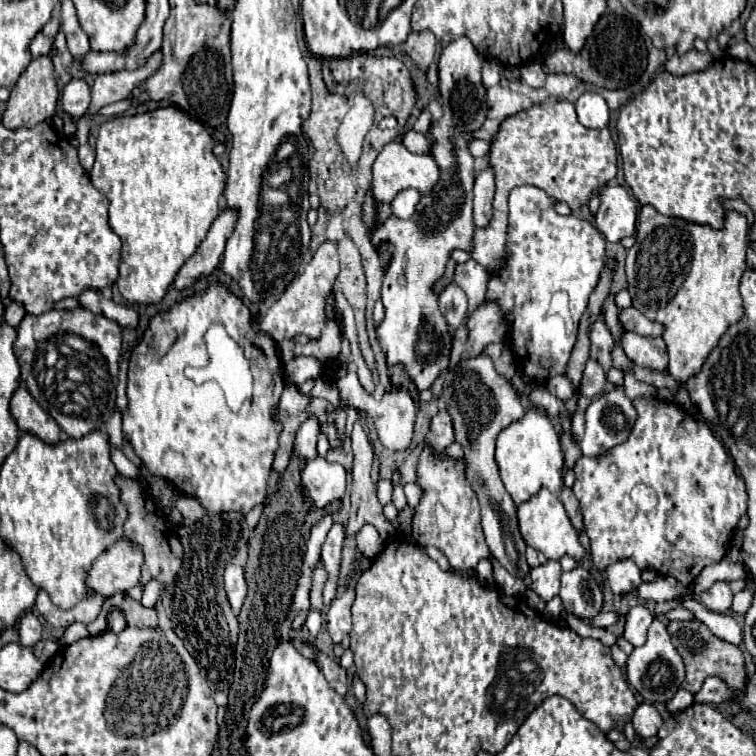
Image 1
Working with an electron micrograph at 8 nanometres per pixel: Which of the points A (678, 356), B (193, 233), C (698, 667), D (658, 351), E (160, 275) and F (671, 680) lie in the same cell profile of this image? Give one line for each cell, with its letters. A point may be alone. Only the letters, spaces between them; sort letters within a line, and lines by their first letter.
A
B E
C
D
F

